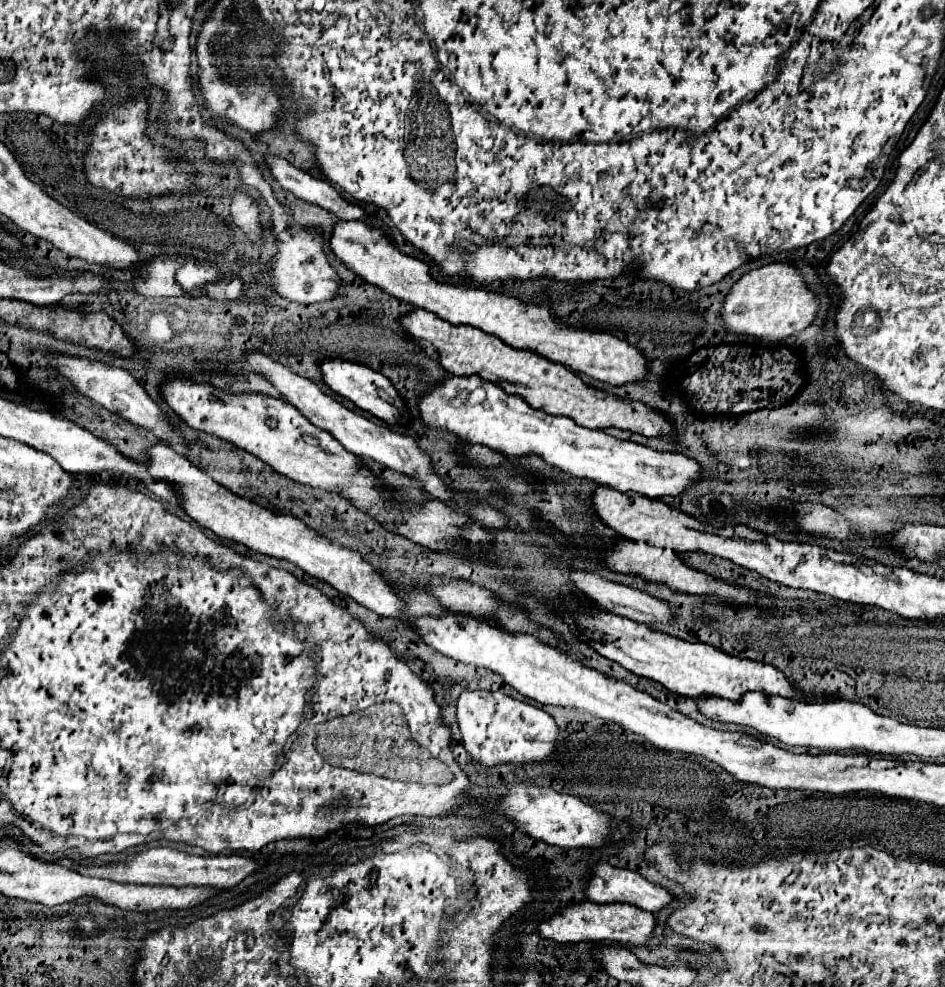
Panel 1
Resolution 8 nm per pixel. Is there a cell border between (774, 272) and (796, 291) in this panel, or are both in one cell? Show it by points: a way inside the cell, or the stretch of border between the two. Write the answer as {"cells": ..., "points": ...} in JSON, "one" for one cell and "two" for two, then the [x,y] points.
{"cells":"one","points":[[795,284]]}

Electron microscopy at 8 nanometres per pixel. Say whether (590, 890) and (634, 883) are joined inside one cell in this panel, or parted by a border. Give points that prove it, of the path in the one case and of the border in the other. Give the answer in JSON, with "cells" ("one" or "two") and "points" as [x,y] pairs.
{"cells":"one","points":[[607,895]]}

